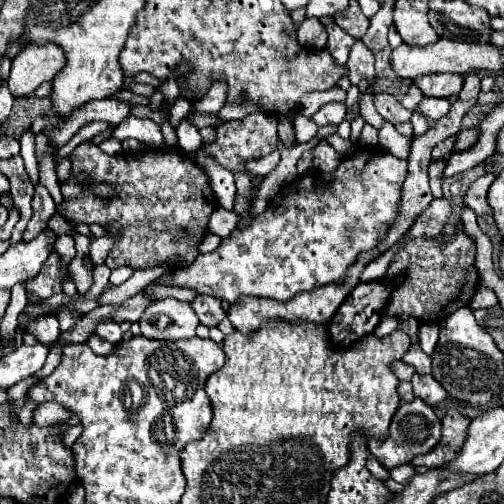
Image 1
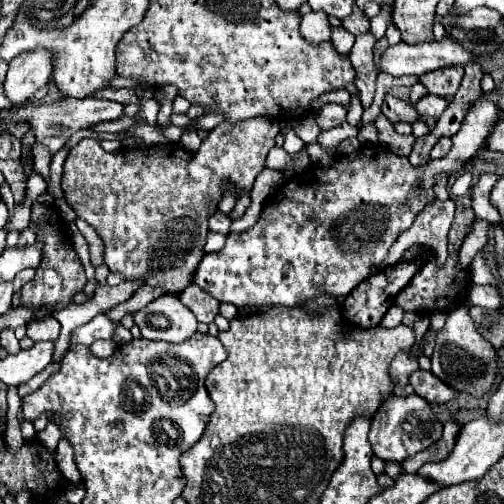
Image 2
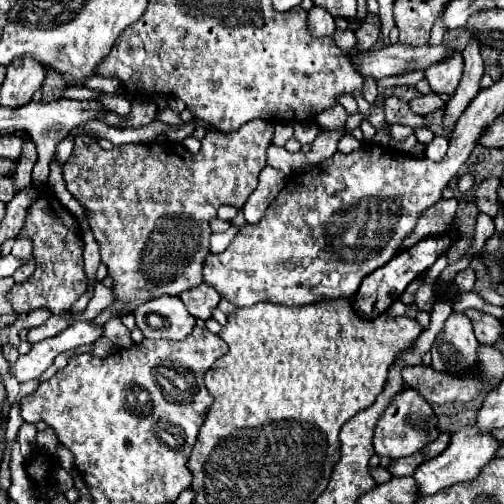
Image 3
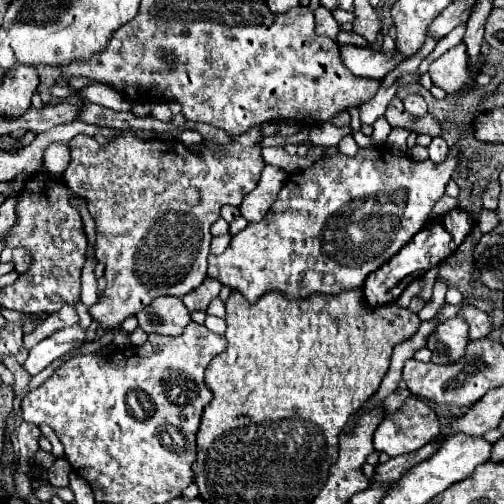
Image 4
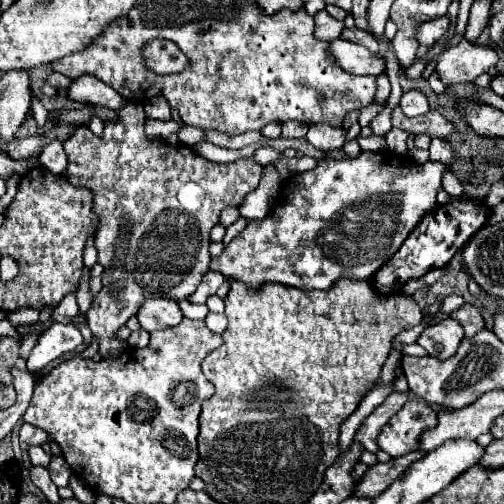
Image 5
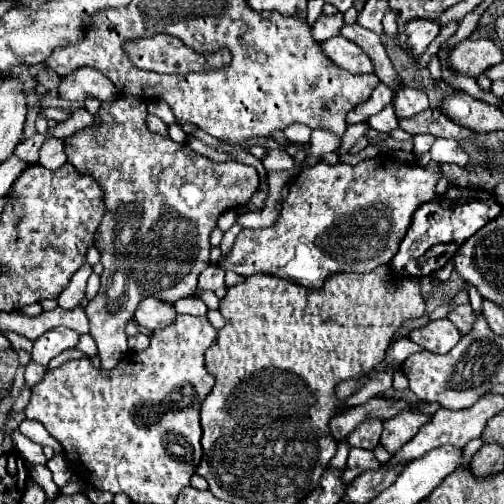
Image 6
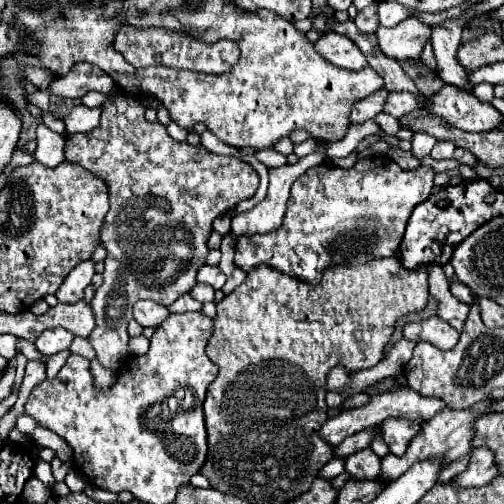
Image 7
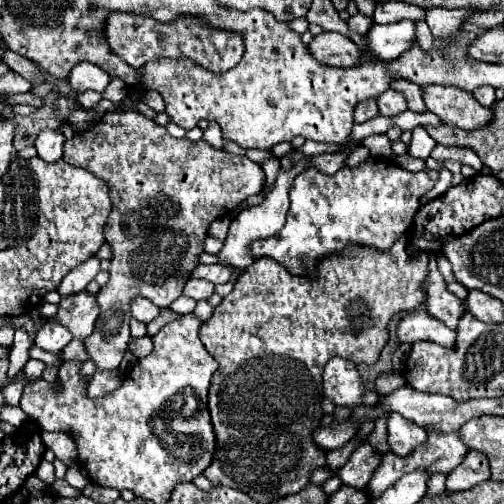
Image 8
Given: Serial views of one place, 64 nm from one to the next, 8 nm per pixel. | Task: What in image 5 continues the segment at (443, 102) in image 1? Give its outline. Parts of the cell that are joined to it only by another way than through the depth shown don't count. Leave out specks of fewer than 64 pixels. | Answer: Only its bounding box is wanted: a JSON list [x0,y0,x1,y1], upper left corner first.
[400,90,430,118]

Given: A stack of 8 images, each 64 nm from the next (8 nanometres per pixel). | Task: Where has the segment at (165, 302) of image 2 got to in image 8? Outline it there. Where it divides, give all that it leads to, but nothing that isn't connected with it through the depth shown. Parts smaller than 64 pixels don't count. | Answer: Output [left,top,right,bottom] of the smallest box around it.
[130,296,160,324]

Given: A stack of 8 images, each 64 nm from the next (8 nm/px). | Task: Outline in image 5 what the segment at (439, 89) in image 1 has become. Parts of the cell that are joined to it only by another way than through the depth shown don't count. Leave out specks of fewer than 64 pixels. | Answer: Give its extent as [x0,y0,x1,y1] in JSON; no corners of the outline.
[436,40,500,86]

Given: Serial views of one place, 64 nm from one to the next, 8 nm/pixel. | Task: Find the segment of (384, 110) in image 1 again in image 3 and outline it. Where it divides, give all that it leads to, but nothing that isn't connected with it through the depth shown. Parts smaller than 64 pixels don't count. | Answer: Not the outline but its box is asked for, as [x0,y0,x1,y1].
[384,96,428,128]

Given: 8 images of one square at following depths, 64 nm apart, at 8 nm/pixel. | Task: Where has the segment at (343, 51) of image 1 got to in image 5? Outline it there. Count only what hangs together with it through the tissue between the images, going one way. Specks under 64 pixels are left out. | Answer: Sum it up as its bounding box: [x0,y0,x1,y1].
[340,28,380,54]

